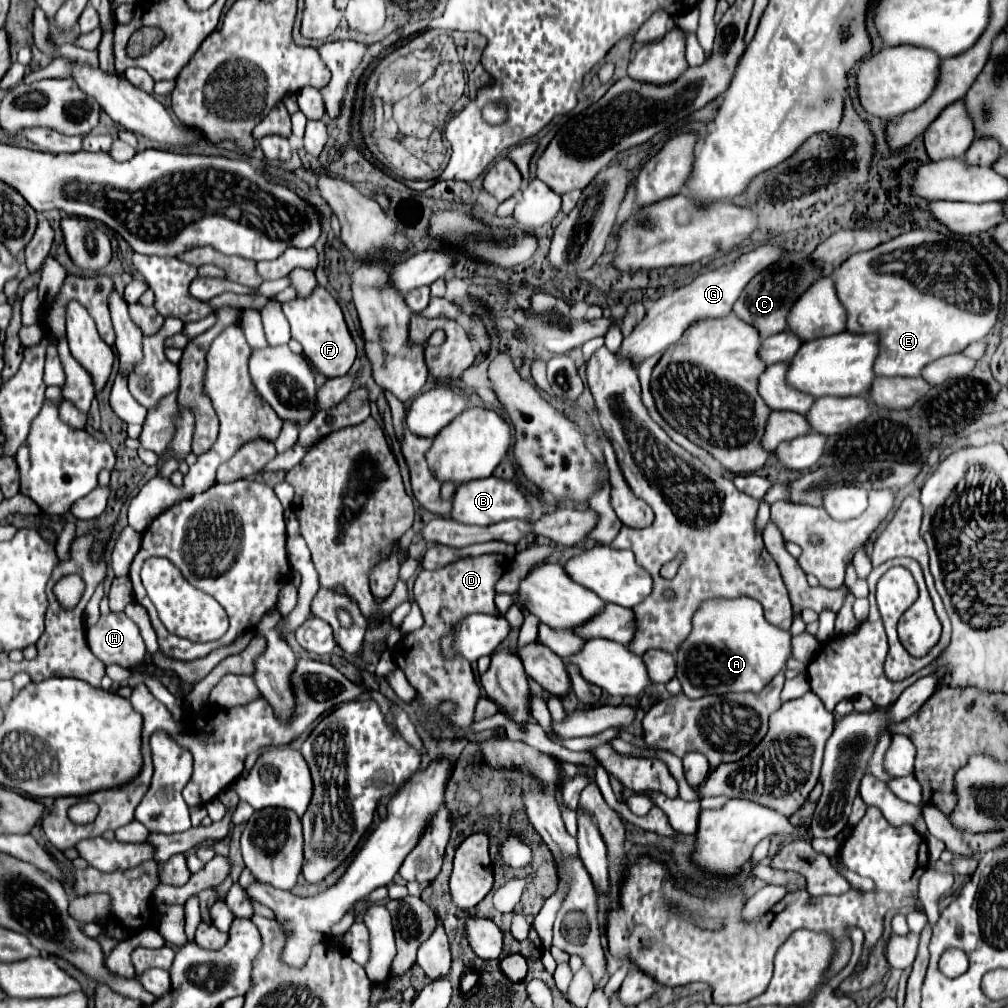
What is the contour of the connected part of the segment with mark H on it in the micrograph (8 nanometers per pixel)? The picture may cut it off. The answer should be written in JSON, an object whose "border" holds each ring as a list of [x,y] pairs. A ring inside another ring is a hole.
{"border":[[[110,612],[100,616],[100,620],[86,632],[90,650],[104,664],[120,664],[124,668],[134,668],[150,662],[140,630],[124,612]]]}

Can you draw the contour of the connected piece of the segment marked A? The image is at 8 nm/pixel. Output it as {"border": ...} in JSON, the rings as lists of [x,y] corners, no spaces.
{"border":[[[752,598],[704,600],[696,614],[692,616],[692,630],[688,638],[676,650],[676,678],[682,684],[682,692],[688,698],[702,698],[708,694],[728,694],[728,692],[760,692],[786,664],[792,656],[790,632],[780,630],[764,618],[760,602]]]}

